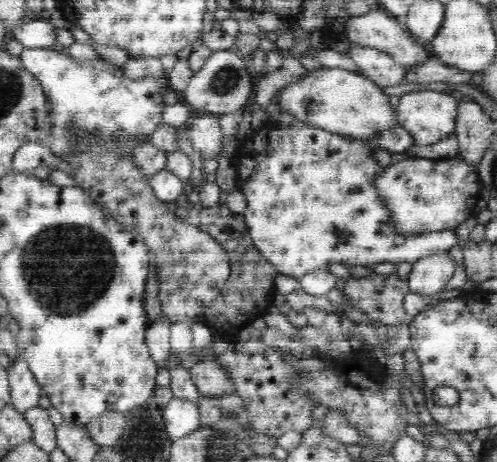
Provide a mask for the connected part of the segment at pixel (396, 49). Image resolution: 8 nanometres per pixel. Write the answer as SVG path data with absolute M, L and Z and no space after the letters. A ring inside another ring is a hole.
M374 10L351 16L348 22L350 42L386 52L402 66L410 66L408 69L426 64L430 58L428 52L420 46L420 42L416 44L412 35L408 38L406 30L402 30L396 19Z

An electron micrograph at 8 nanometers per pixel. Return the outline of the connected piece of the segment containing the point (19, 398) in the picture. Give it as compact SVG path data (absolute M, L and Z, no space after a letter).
M15 359L7 372L11 391L9 404L22 413L29 408L38 406L42 395L42 386L30 372L28 364L22 359Z

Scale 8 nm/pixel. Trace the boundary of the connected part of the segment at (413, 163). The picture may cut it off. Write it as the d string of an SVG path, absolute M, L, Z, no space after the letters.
M459 155L450 159L411 157L392 162L385 168L386 176L378 180L378 188L382 188L382 196L386 196L386 200L390 200L390 208L394 208L398 228L406 228L406 232L411 233L454 231L471 217L481 199L480 176L476 168Z

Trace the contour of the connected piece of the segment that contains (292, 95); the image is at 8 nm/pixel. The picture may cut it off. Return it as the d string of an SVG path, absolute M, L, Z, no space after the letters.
M307 63L309 73L278 92L281 110L304 117L310 124L354 139L370 139L398 126L396 107L391 107L382 87L364 73L342 68L325 68Z

